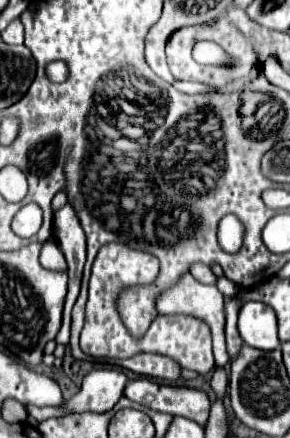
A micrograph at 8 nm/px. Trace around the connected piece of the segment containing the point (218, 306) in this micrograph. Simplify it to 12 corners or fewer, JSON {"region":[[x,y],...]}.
{"region":[[187,271],[156,301],[162,314],[209,323],[215,367],[225,367],[225,297]]}

